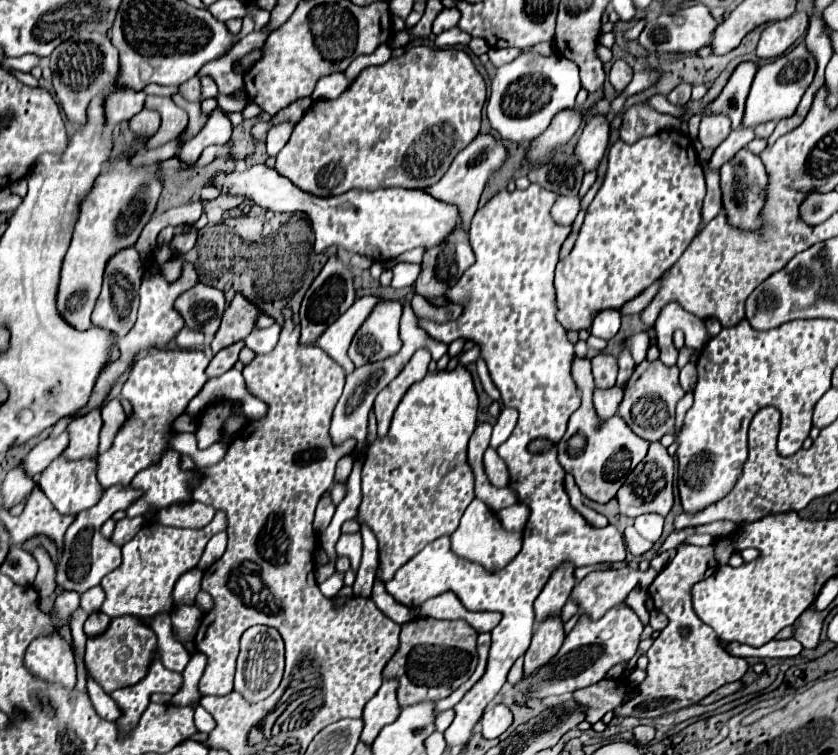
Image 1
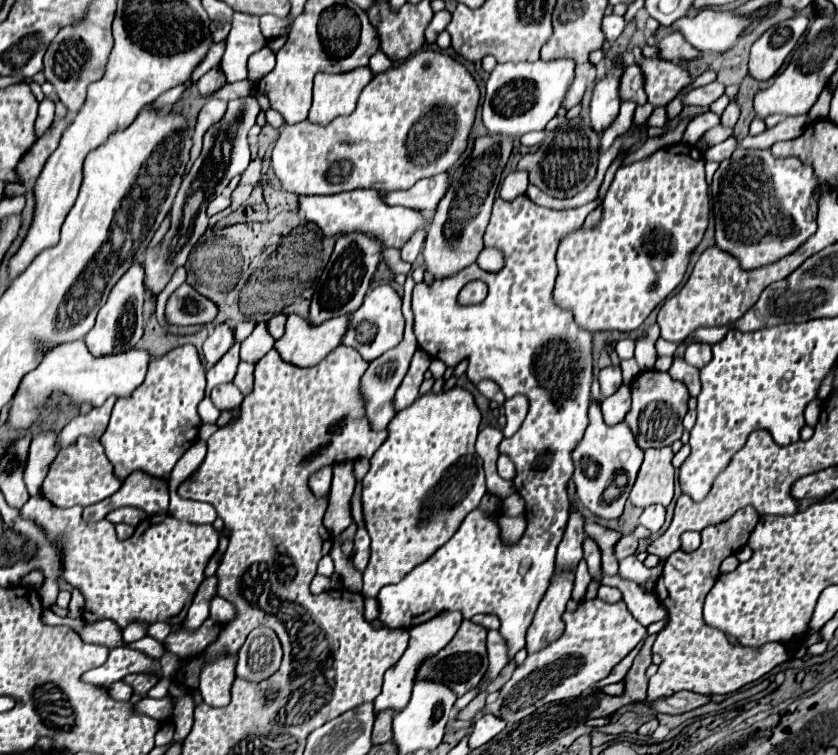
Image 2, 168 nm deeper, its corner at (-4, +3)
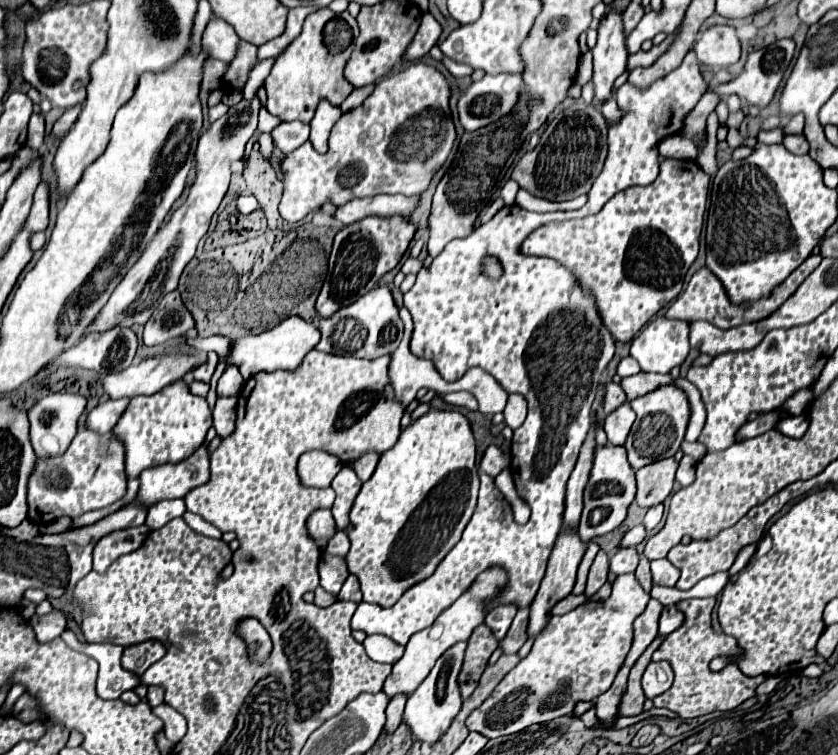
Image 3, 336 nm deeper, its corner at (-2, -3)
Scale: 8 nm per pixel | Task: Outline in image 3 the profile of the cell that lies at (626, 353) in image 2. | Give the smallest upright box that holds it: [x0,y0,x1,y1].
[618,357,640,377]

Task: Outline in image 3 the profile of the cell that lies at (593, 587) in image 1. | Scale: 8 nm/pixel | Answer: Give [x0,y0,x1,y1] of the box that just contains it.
[610,547,638,575]

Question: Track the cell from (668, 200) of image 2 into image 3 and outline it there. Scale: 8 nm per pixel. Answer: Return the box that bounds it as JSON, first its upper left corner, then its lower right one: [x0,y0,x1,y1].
[520,159,710,343]

